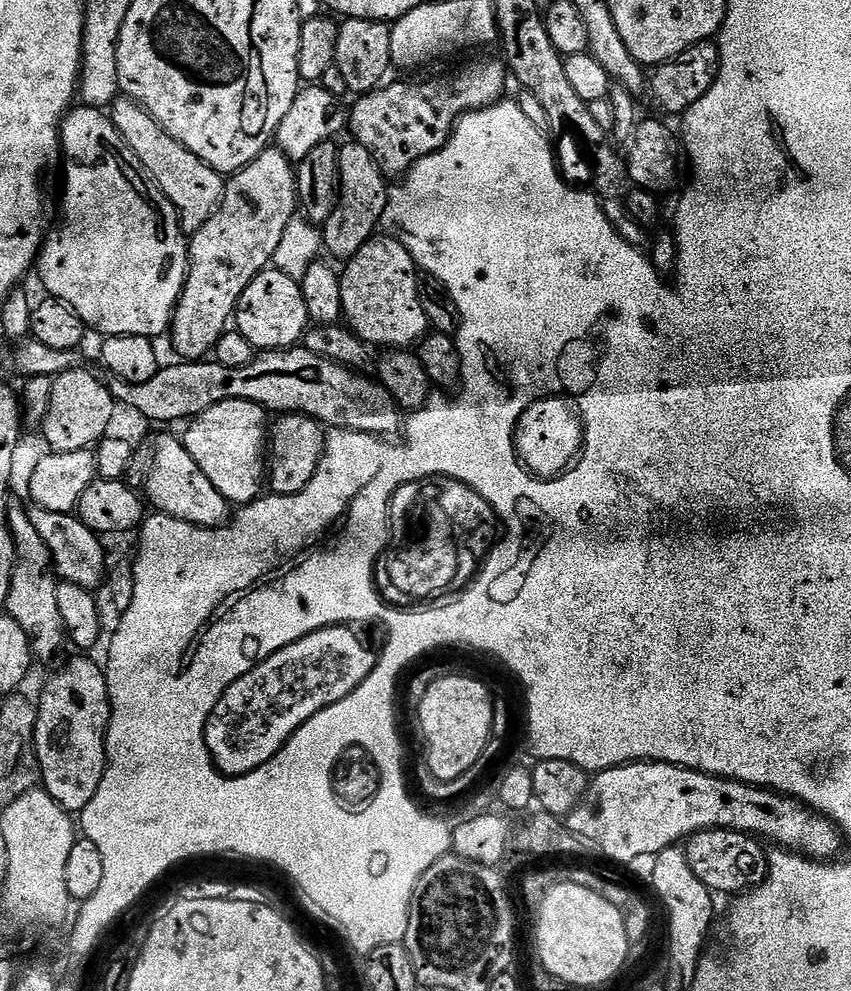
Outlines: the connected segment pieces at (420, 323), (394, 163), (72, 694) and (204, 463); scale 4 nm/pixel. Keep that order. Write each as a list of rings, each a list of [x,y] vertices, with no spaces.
[[[373,235],[343,265],[340,272],[342,316],[347,327],[365,344],[377,344],[380,350],[408,350],[419,345],[430,332],[426,310],[422,310],[420,301],[418,269],[399,238],[380,235]]]
[[[503,59],[497,60],[476,60],[468,64],[457,76],[449,80],[408,80],[405,84],[385,83],[383,86],[365,92],[359,97],[356,105],[350,108],[350,132],[351,139],[355,143],[366,146],[370,154],[376,159],[385,177],[403,177],[409,168],[414,167],[422,158],[438,151],[448,137],[452,129],[456,127],[457,120],[465,112],[477,112],[479,108],[489,108],[491,104],[498,104],[505,99],[504,87],[510,83],[510,73]]]
[[[80,654],[77,660],[69,662],[65,668],[57,667],[51,673],[50,679],[45,686],[45,692],[42,694],[36,713],[36,753],[38,754],[38,762],[40,763],[40,778],[42,787],[45,792],[50,794],[50,798],[54,798],[54,802],[58,802],[58,806],[62,806],[70,814],[79,814],[84,811],[86,806],[90,806],[90,798],[94,798],[94,794],[98,794],[98,786],[102,782],[102,774],[104,769],[108,767],[108,755],[106,754],[106,742],[104,739],[108,737],[108,723],[112,717],[112,703],[108,697],[108,678],[103,667],[100,668],[92,660],[87,660],[87,655]]]
[[[227,400],[195,417],[183,435],[187,452],[220,493],[236,506],[252,503],[264,488],[266,476],[267,411],[260,404]]]

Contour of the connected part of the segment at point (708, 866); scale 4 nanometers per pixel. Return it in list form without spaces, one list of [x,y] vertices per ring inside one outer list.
[[[726,828],[697,832],[686,841],[690,870],[694,870],[694,874],[698,874],[698,878],[702,878],[702,882],[714,894],[743,894],[755,889],[768,877],[768,852],[760,849],[760,844],[759,839],[749,836],[747,832],[734,832]]]

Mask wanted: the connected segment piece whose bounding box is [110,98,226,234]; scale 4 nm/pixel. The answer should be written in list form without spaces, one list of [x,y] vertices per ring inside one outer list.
[[[117,99],[111,105],[110,119],[120,131],[122,139],[127,142],[128,149],[136,156],[141,169],[150,177],[151,183],[176,209],[180,231],[191,234],[200,229],[210,219],[224,196],[225,177],[194,154],[190,154],[186,146],[170,138],[170,134],[166,134],[166,130],[162,130],[156,119],[136,101]]]

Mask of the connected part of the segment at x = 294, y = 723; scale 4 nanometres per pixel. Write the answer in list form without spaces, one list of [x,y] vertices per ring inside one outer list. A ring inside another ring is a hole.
[[[336,625],[311,632],[298,642],[280,648],[242,678],[232,682],[211,712],[204,731],[208,752],[212,756],[212,764],[224,776],[244,776],[260,768],[283,748],[293,733],[314,714],[348,697],[370,676],[376,668],[377,653],[368,650],[355,632],[355,629],[347,625]]]

